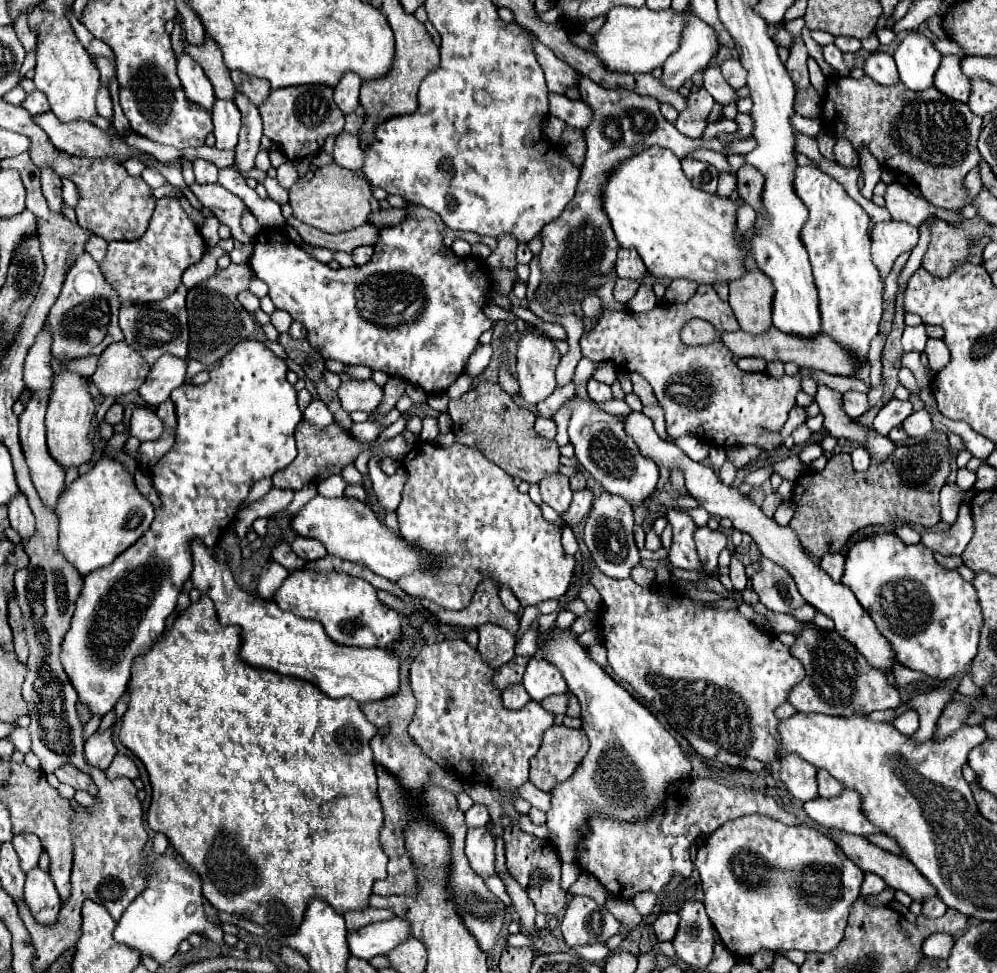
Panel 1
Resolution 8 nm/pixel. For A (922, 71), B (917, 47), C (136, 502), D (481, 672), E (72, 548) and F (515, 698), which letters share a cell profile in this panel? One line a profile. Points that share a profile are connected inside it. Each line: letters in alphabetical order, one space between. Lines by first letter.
A B
C E
D
F

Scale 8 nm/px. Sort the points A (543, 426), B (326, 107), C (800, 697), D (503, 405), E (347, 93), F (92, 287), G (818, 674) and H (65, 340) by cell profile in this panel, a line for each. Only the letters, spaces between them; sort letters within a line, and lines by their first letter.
A
B
C G
D
E
F H

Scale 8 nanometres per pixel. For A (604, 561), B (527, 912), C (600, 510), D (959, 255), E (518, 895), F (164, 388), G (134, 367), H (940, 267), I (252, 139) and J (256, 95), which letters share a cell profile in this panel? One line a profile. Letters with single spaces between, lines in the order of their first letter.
A C
B E
D H
F
G
I
J

